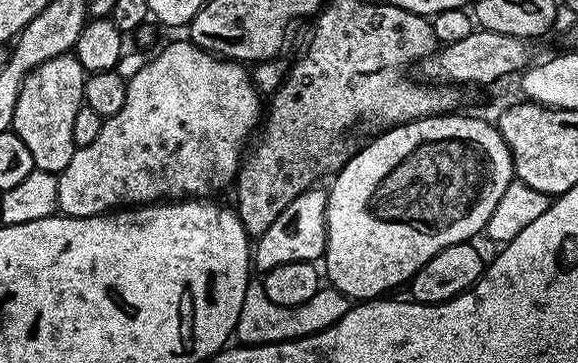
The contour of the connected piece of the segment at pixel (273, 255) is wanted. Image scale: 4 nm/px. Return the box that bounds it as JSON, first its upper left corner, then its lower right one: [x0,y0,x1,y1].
[254,189,328,273]

